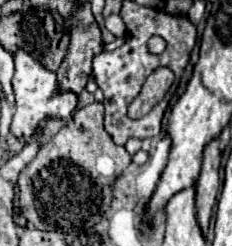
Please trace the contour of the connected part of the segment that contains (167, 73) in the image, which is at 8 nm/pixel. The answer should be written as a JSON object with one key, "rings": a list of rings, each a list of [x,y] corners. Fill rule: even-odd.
{"rings":[[[168,68],[154,70],[148,76],[146,84],[143,84],[140,94],[136,96],[136,100],[130,104],[128,116],[130,118],[140,118],[140,116],[148,114],[166,96],[166,92],[170,90],[172,82],[174,82],[172,70],[168,70]],[[144,108],[148,108],[148,112],[144,112]]]}

